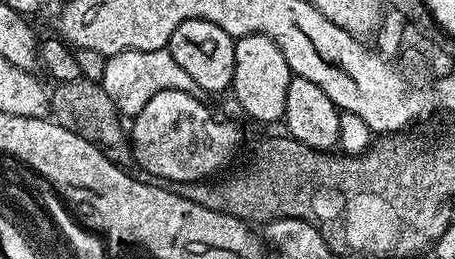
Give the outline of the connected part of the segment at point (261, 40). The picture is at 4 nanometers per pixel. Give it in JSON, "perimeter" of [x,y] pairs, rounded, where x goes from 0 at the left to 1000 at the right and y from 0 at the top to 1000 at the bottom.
{"perimeter":[[[536,135],[514,174],[514,317],[510,355],[523,378],[532,429],[567,475],[602,475],[629,440],[633,328],[642,278],[624,205],[589,143]]]}

